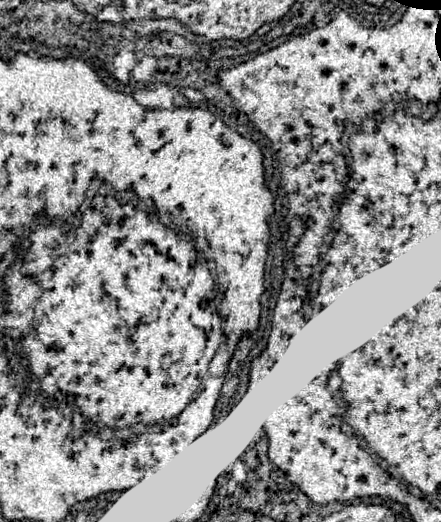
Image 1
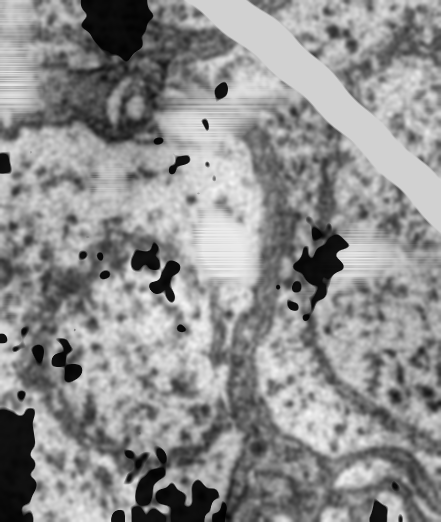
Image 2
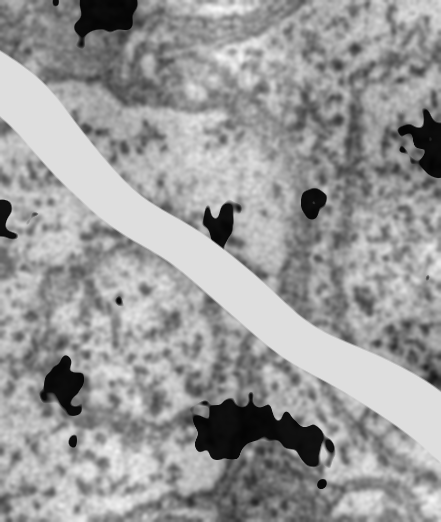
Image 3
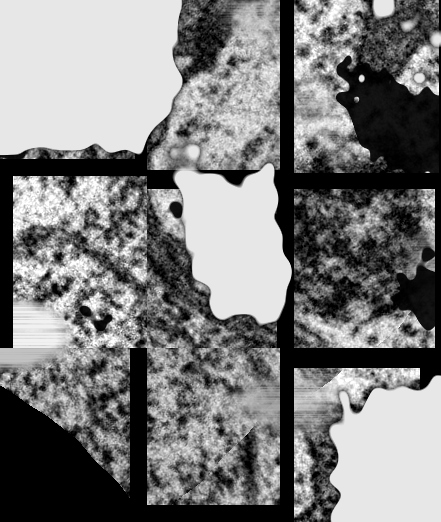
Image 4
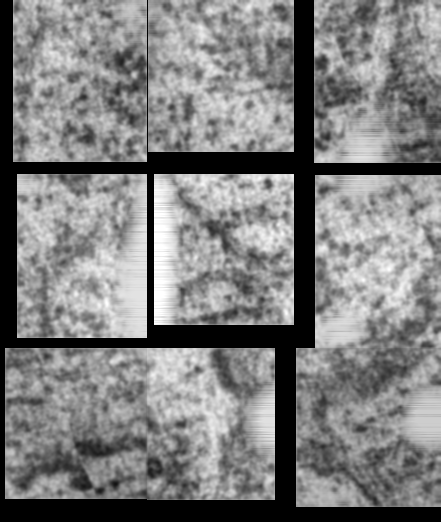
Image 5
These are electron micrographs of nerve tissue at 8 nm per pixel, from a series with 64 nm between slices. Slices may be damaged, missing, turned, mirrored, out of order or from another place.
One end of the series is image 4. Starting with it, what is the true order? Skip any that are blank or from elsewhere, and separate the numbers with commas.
4, 5, 3, 2, 1

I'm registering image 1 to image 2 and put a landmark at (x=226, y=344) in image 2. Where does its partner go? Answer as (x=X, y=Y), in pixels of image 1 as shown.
(x=222, y=354)

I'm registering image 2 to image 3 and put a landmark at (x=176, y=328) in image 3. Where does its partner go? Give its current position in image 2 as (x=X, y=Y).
(x=182, y=342)

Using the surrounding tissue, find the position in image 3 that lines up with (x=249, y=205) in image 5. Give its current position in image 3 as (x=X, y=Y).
(x=428, y=373)

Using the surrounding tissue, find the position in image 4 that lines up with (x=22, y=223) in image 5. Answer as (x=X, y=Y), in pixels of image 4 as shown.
(x=44, y=191)

